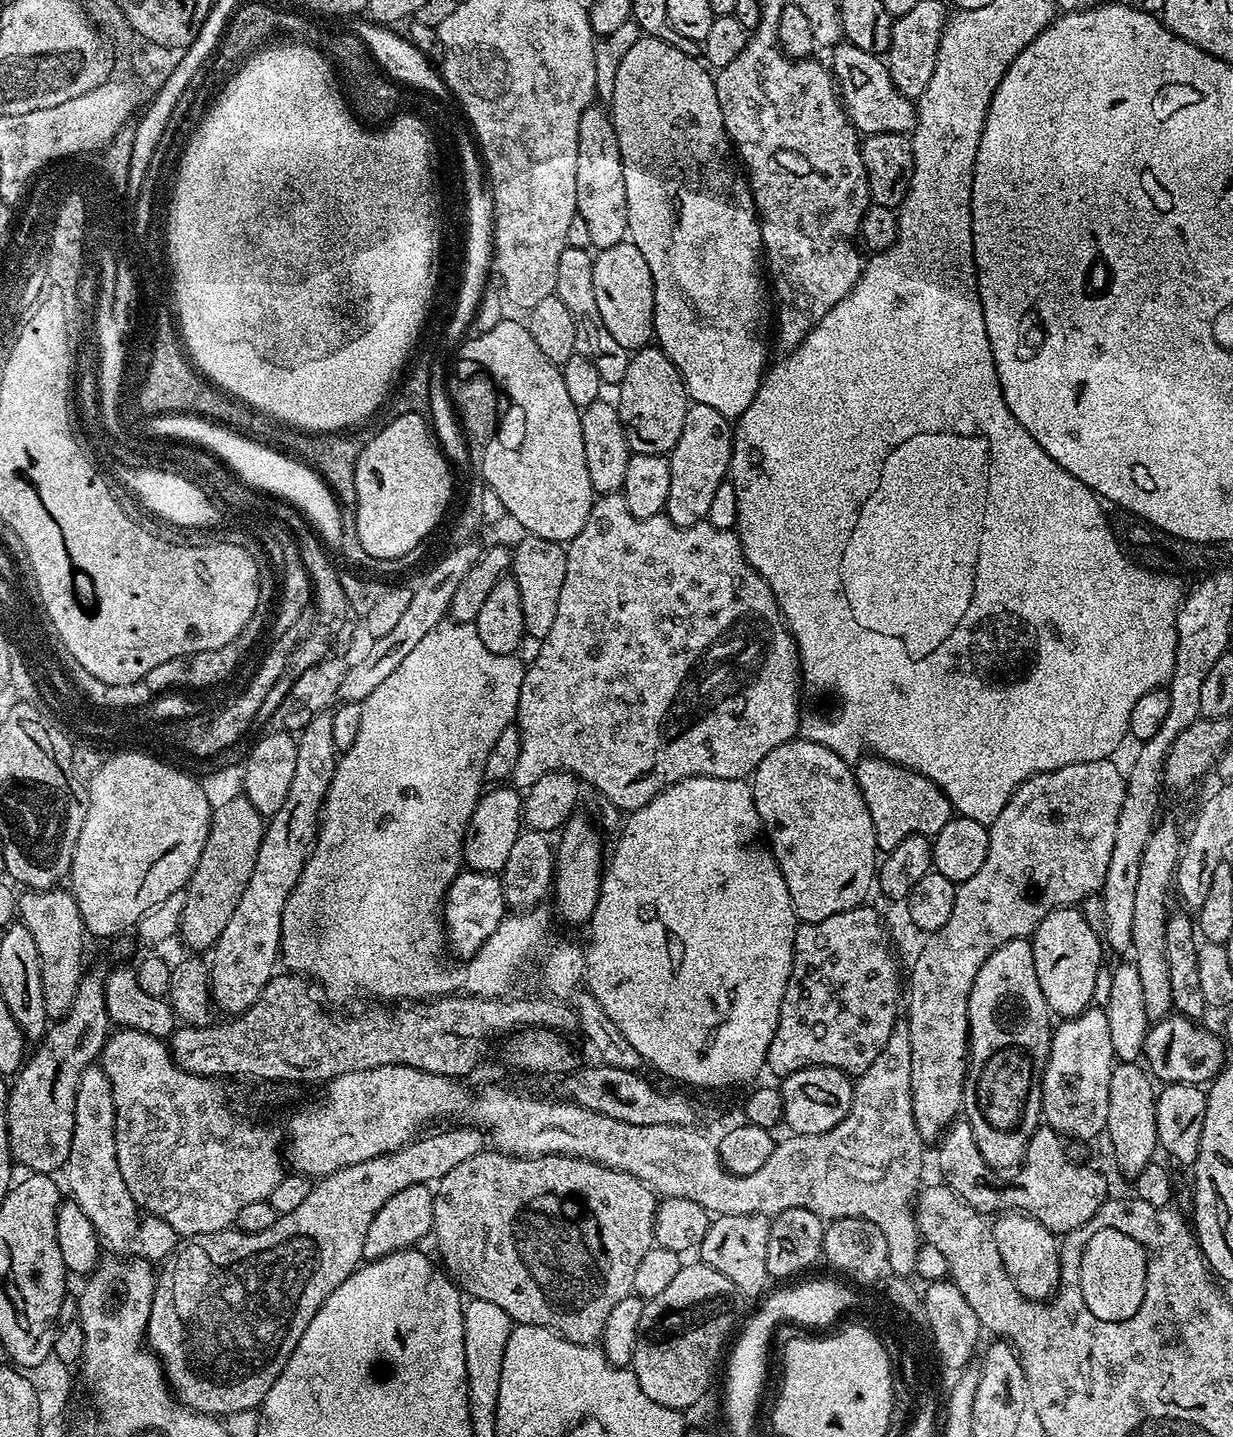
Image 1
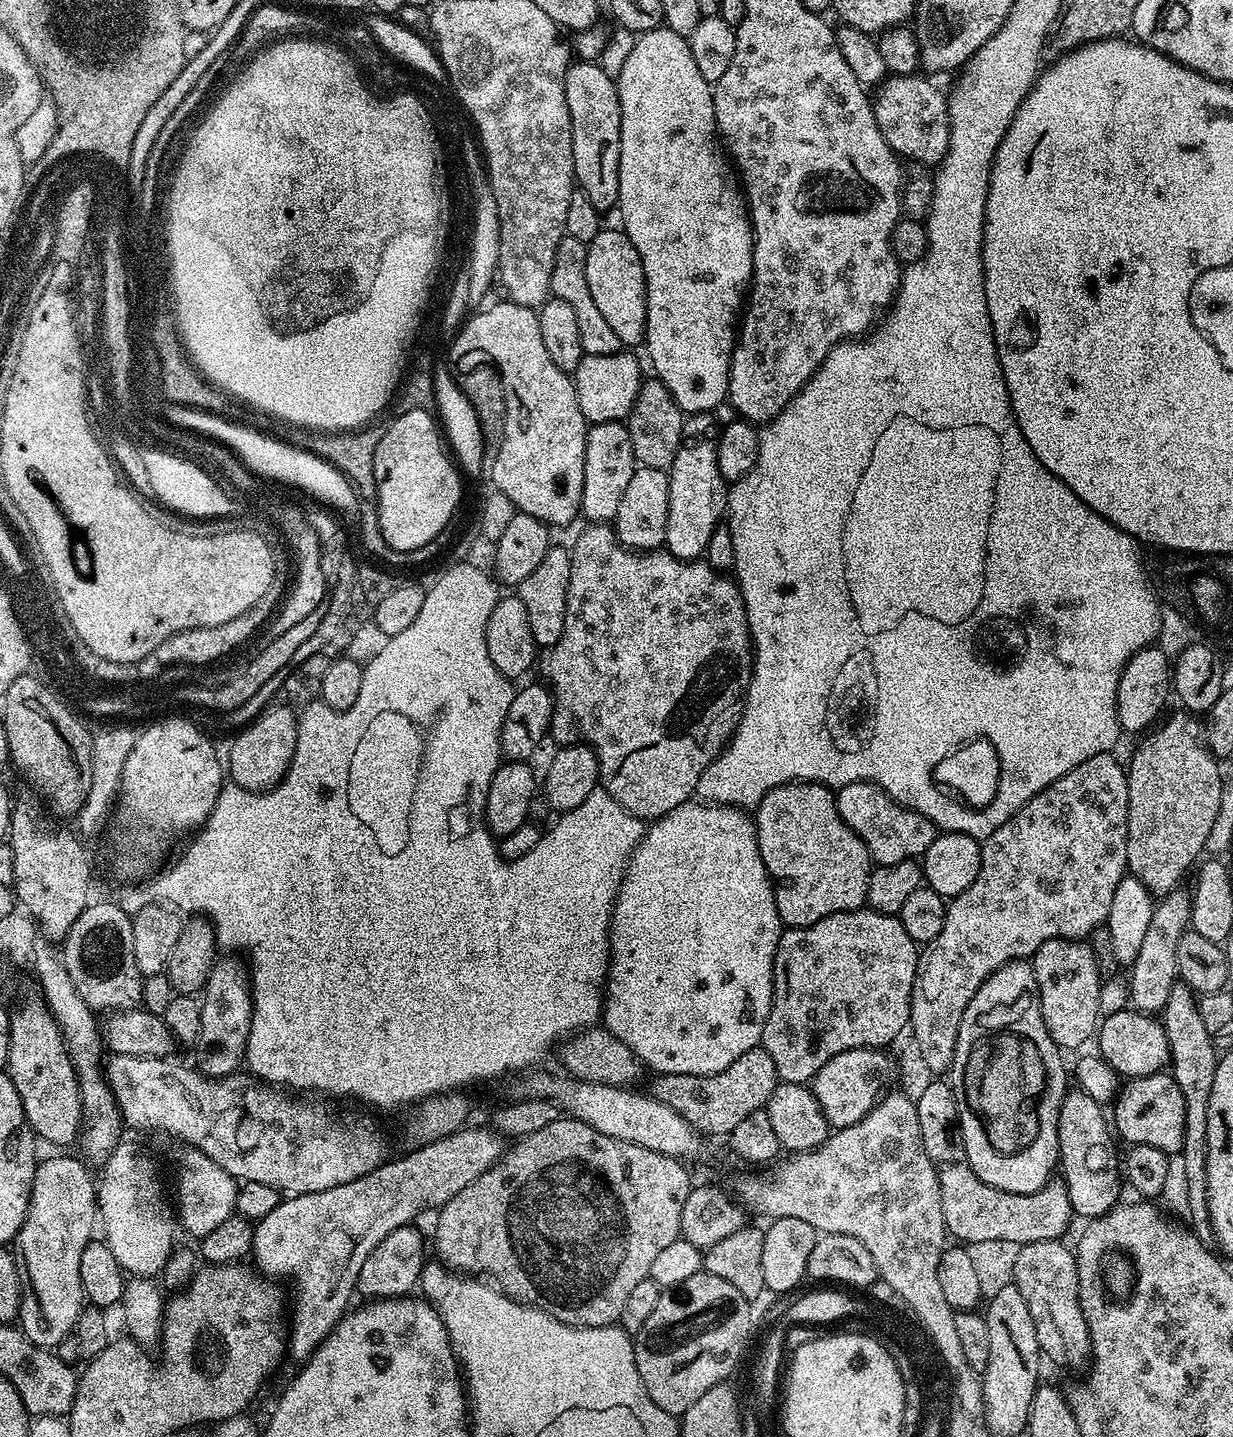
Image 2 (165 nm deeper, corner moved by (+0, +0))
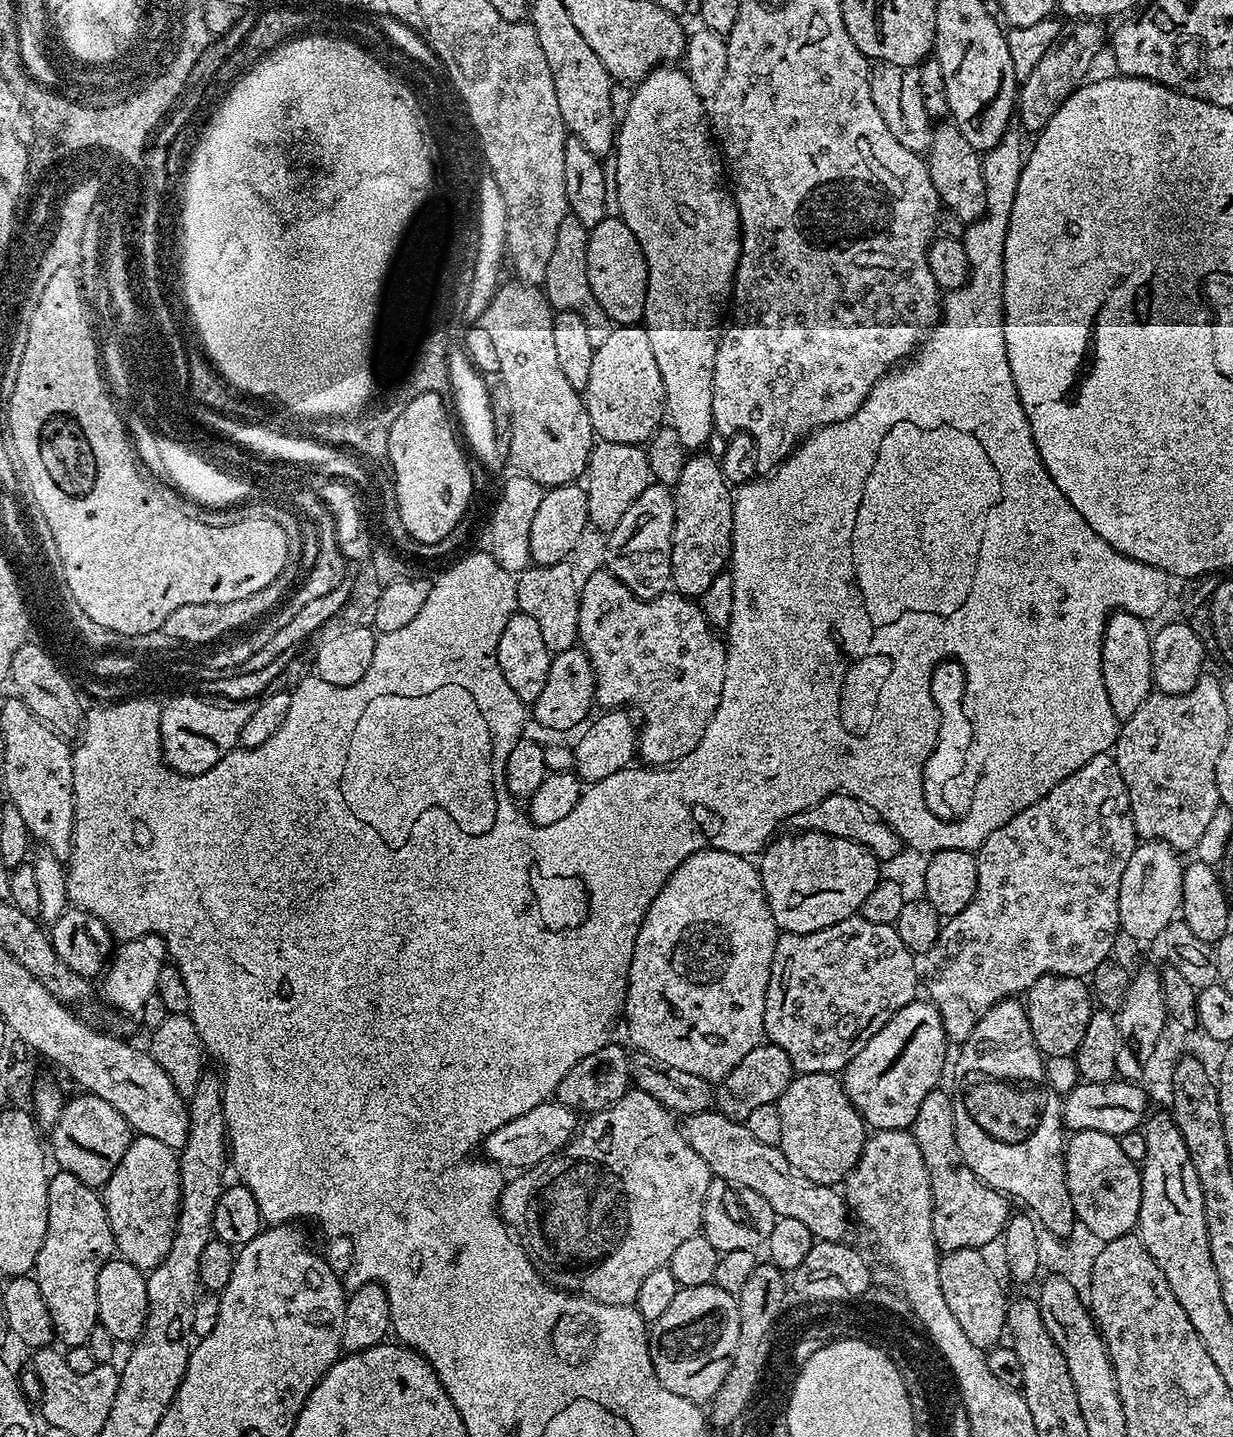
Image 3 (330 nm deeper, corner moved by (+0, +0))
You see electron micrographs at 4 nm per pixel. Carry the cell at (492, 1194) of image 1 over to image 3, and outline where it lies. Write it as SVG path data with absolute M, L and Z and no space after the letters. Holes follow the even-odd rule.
M633 1087L618 1102L614 1102L609 1108L600 1112L591 1113L588 1120L579 1125L578 1131L572 1141L557 1156L549 1160L543 1160L532 1168L525 1168L519 1174L507 1181L504 1185L504 1193L500 1195L498 1211L504 1218L505 1225L514 1230L515 1239L524 1248L524 1253L532 1259L532 1264L543 1280L553 1284L556 1288L562 1288L566 1292L575 1292L582 1296L588 1296L610 1306L622 1306L623 1304L635 1305L638 1298L638 1290L642 1282L653 1270L665 1267L670 1254L674 1249L686 1242L686 1238L694 1238L702 1228L702 1210L706 1202L706 1190L714 1179L710 1166L702 1162L702 1157L694 1151L694 1146L686 1142L683 1131L678 1127L678 1120L673 1113L668 1111L658 1098L646 1094L642 1089Z

